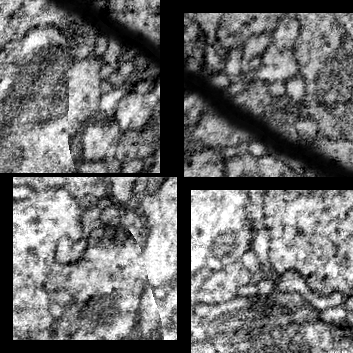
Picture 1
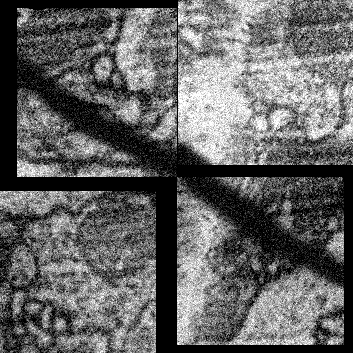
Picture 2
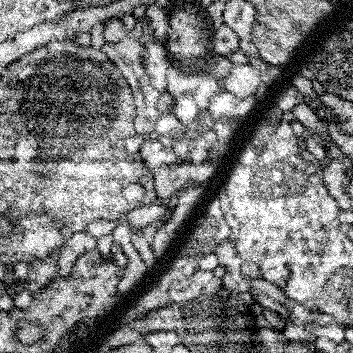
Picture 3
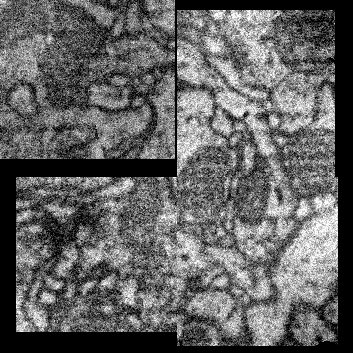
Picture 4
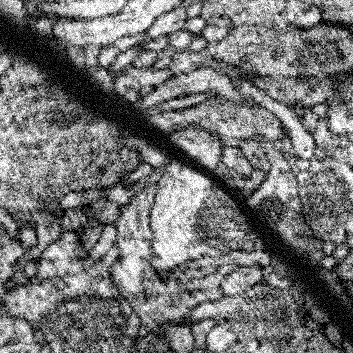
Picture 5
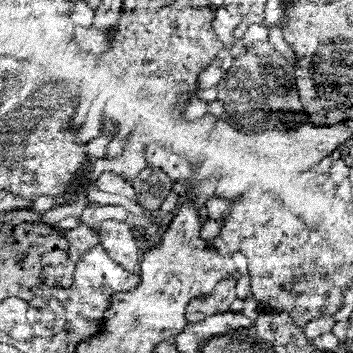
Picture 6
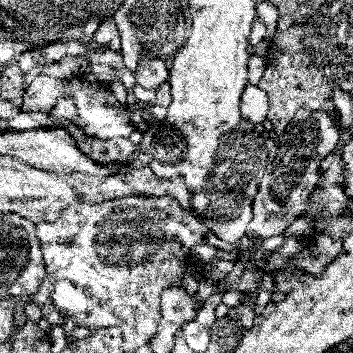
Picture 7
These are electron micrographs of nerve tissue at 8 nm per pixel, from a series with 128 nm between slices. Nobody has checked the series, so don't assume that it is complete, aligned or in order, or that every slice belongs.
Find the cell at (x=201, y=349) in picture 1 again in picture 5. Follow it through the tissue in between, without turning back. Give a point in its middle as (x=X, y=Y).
(x=201, y=330)

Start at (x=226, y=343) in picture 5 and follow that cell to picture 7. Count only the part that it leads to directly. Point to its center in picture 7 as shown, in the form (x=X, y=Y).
(x=197, y=337)

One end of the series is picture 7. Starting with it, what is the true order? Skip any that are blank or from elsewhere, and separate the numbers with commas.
7, 2, 4, 5, 3, 1, 6

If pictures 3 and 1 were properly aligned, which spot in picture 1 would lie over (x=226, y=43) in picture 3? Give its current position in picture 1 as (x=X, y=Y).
(x=207, y=60)

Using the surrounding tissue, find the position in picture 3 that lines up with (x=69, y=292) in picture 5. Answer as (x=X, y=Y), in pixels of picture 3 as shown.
(x=78, y=324)

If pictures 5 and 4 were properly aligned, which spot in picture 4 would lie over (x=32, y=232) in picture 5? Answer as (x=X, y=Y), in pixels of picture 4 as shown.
(x=40, y=241)

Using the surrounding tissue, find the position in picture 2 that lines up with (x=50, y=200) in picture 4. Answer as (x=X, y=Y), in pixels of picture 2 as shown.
(x=15, y=213)

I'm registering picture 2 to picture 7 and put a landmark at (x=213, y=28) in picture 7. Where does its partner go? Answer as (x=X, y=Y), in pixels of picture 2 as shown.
(x=200, y=47)

